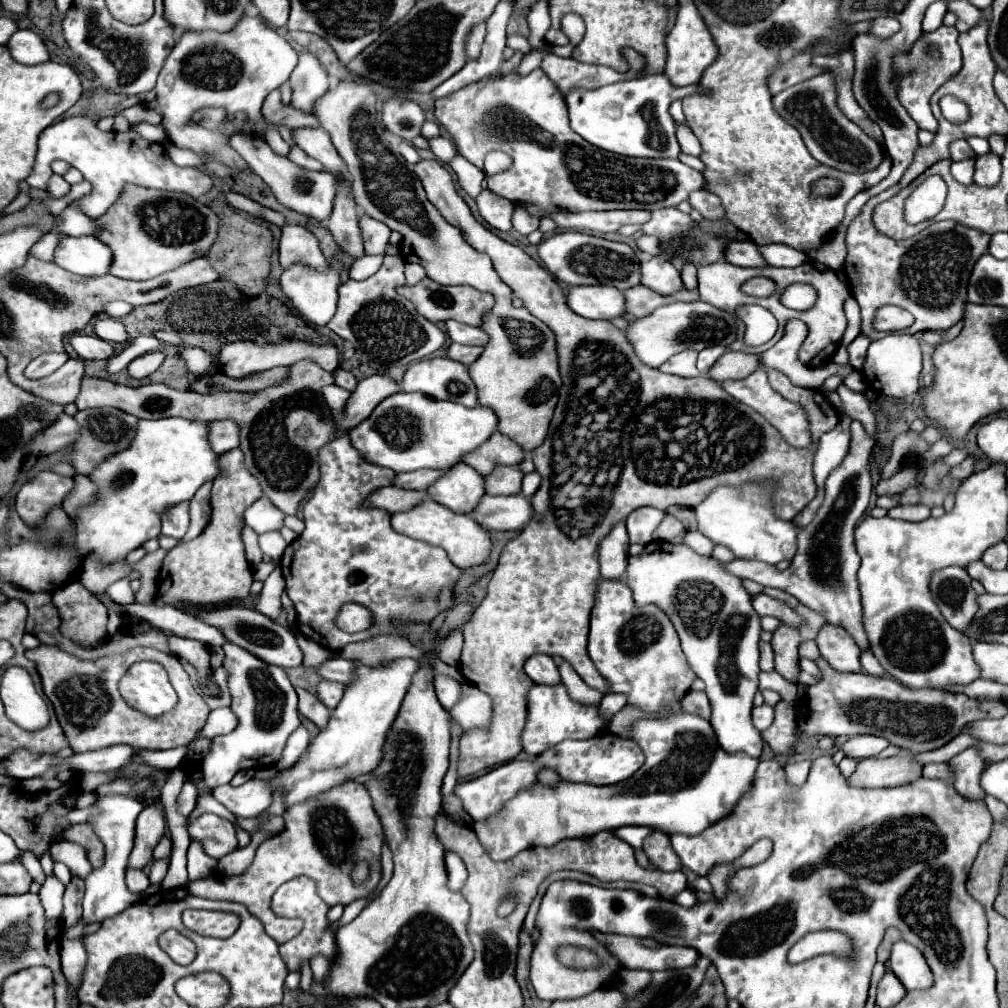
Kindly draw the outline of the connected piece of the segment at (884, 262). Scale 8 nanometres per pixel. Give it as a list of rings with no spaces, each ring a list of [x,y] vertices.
[[[878,195],[864,205],[862,213],[852,223],[846,235],[848,257],[842,265],[850,293],[860,305],[862,333],[872,341],[882,337],[882,333],[872,327],[874,313],[882,305],[898,305],[914,315],[914,323],[906,329],[906,333],[946,331],[956,325],[962,319],[968,275],[972,273],[976,259],[988,251],[990,235],[968,229],[960,223],[940,221],[912,239],[896,241],[874,227],[870,205],[878,205]]]

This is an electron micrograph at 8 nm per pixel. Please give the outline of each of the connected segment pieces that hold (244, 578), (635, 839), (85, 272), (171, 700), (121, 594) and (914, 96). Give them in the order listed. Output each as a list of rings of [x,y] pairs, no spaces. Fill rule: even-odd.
[[[232,449],[220,455],[222,475],[214,481],[212,487],[212,519],[210,525],[202,531],[200,537],[188,543],[178,543],[164,557],[160,575],[158,575],[158,599],[172,607],[211,607],[230,601],[242,601],[250,595],[252,585],[252,567],[244,555],[242,529],[244,529],[244,511],[256,499],[262,497],[258,479],[246,469],[244,453]]]
[[[618,827],[612,833],[624,839],[626,843],[630,843],[634,849],[642,849],[642,841],[648,833],[652,833],[652,829],[650,827]]]
[[[64,237],[56,249],[54,263],[80,277],[108,275],[112,265],[112,251],[100,239]]]
[[[140,661],[124,677],[120,681],[120,693],[138,711],[156,717],[176,705],[176,691],[168,683],[168,673],[160,663]]]
[[[126,577],[126,579],[120,579],[120,581],[116,581],[116,583],[112,583],[108,589],[106,589],[106,593],[110,595],[110,599],[114,601],[114,603],[120,603],[120,605],[128,605],[128,603],[134,603],[134,593],[130,591],[130,579]]]
[[[942,25],[932,33],[922,33],[922,37],[916,41],[916,45],[910,53],[894,57],[896,67],[904,71],[904,77],[900,81],[900,101],[904,103],[906,111],[912,115],[912,119],[918,123],[920,129],[926,129],[926,131],[932,131],[932,133],[938,129],[936,119],[934,119],[932,109],[930,109],[930,97],[934,95],[934,91],[942,83],[946,83],[962,67],[962,53],[960,53],[960,45],[958,45],[958,35],[960,33],[956,31],[956,27]],[[932,45],[938,49],[940,57],[930,57],[928,55]]]

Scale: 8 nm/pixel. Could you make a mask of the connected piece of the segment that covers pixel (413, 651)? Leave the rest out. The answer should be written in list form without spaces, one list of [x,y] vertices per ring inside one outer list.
[[[382,635],[364,643],[346,645],[340,651],[340,657],[346,657],[350,661],[360,661],[362,665],[368,665],[368,667],[380,667],[400,657],[412,657],[420,661],[424,653],[418,647],[414,647],[408,639],[392,639],[392,637]]]

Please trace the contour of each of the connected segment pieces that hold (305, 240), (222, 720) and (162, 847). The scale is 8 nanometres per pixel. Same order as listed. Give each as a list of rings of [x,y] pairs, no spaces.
[[[284,225],[282,227],[282,237],[280,237],[280,247],[278,247],[278,257],[282,267],[286,269],[288,265],[302,261],[308,263],[316,269],[326,267],[326,257],[322,255],[318,247],[318,239],[314,233],[302,225]]]
[[[224,707],[224,709],[210,711],[206,725],[200,729],[200,735],[212,739],[216,735],[226,735],[234,729],[236,729],[236,715],[232,715],[232,711],[228,707]]]
[[[164,837],[154,851],[154,861],[170,861],[170,849],[172,849],[172,843],[168,837]]]

